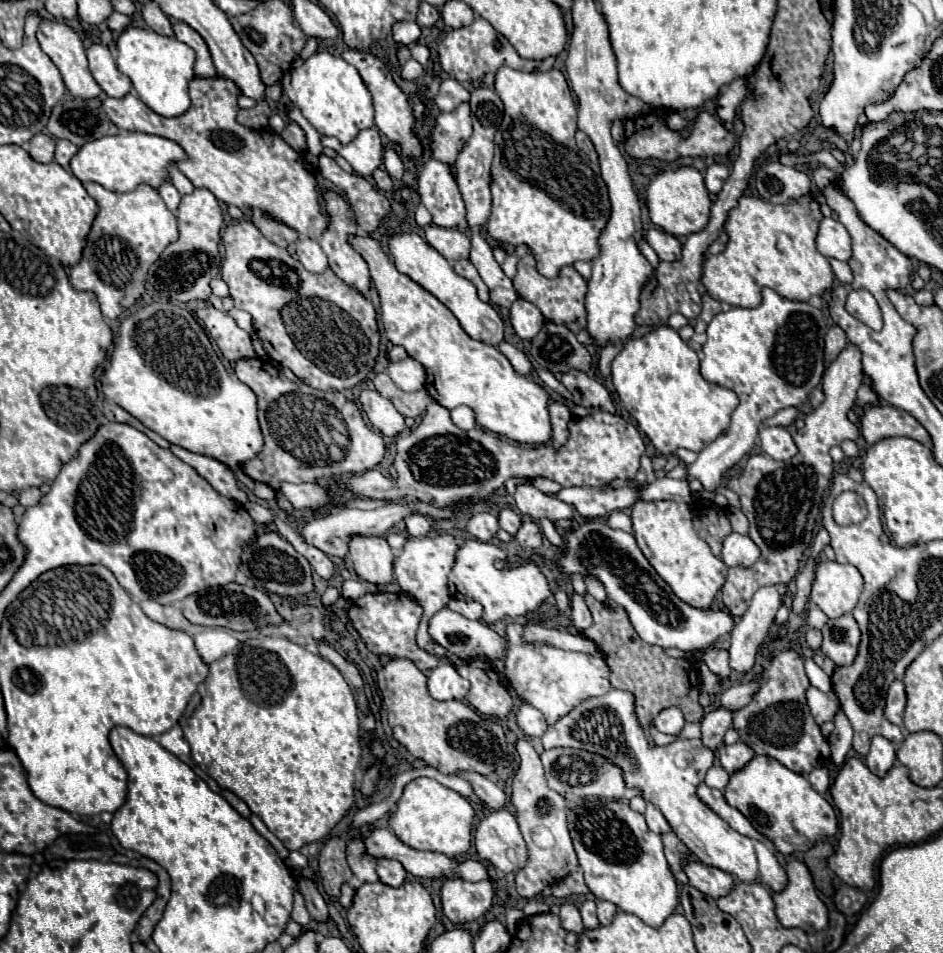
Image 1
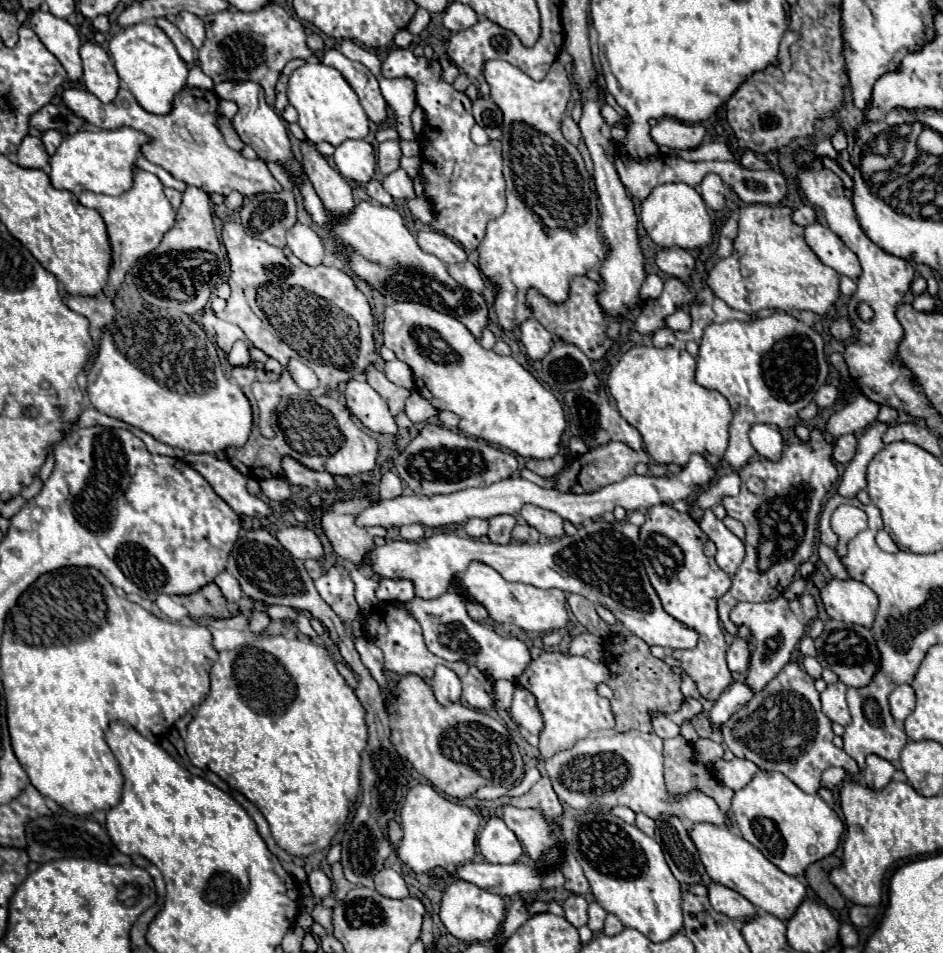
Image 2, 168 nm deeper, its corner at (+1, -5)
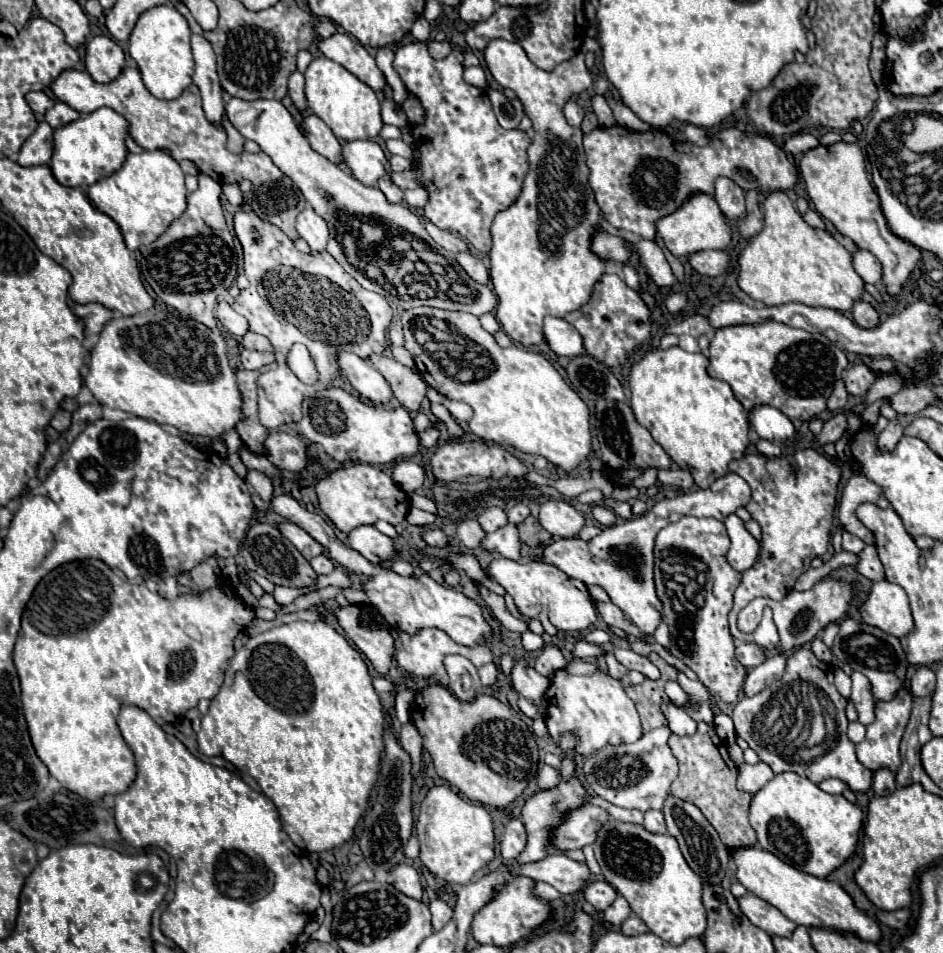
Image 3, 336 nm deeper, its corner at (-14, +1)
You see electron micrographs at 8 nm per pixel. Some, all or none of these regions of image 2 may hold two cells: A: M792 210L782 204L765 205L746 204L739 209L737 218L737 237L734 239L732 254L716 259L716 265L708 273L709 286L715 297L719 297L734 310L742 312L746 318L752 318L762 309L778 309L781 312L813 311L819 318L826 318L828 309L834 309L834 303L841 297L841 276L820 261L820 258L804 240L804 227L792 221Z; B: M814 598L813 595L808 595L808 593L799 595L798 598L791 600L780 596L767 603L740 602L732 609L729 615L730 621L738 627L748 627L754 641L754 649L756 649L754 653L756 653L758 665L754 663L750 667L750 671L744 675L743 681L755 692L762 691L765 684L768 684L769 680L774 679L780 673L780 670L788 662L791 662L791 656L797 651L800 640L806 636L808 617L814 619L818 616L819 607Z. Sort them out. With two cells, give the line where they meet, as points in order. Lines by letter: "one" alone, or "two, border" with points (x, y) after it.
A: one
B: one

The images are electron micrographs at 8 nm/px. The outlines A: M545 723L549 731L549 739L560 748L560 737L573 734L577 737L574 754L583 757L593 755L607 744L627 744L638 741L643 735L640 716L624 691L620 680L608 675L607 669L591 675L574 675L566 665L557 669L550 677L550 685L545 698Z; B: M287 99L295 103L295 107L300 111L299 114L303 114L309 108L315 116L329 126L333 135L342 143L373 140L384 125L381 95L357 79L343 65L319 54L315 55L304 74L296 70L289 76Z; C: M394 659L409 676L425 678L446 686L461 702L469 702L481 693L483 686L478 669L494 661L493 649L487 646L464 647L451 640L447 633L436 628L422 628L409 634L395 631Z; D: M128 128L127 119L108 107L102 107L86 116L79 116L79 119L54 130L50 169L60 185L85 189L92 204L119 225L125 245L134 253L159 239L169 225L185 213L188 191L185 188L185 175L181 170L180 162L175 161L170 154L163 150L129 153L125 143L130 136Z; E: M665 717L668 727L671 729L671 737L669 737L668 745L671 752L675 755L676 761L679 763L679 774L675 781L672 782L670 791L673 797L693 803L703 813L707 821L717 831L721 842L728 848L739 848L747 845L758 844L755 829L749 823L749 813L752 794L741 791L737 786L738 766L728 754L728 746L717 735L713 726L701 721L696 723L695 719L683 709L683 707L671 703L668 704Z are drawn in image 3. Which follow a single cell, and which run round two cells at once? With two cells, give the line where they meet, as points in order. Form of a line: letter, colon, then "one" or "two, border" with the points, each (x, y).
A: one
B: two, border (304, 74), (303, 92), (308, 107)
C: two, border (477, 669), (464, 656), (455, 653), (449, 654), (443, 660), (447, 673), (446, 685)
D: two, border (128, 152), (126, 159), (118, 169), (85, 189)
E: two, border (698, 724), (692, 734), (672, 734)

